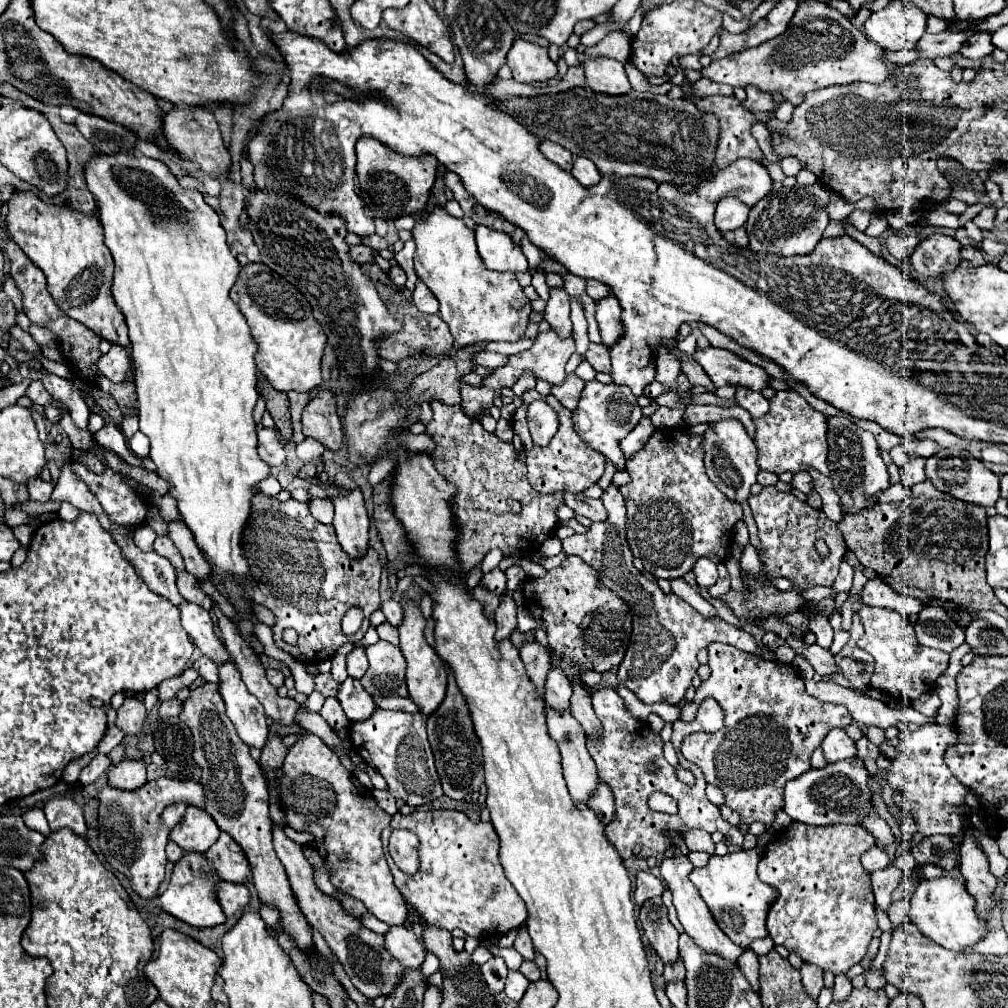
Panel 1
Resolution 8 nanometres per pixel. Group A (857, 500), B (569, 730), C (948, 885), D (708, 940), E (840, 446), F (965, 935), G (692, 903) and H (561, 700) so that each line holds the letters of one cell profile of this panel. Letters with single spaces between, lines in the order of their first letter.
A E
B
C F
D G
H

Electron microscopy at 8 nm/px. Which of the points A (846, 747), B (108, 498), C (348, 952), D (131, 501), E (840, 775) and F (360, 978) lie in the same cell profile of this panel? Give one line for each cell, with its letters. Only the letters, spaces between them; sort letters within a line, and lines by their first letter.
A
B D
C F
E

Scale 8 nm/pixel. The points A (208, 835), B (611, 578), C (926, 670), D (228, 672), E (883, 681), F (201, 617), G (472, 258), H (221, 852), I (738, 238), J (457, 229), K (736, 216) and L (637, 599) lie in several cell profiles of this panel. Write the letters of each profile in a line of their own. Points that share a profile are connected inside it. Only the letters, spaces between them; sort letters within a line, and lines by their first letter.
A
B L
C E
D
F
G J
H
I
K

